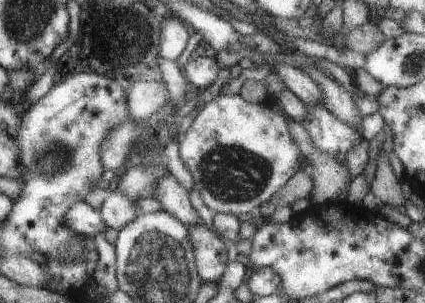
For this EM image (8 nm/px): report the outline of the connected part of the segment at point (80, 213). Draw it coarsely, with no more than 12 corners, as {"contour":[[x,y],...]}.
{"contour":[[78,200],[63,217],[80,236],[105,232],[99,210]]}

